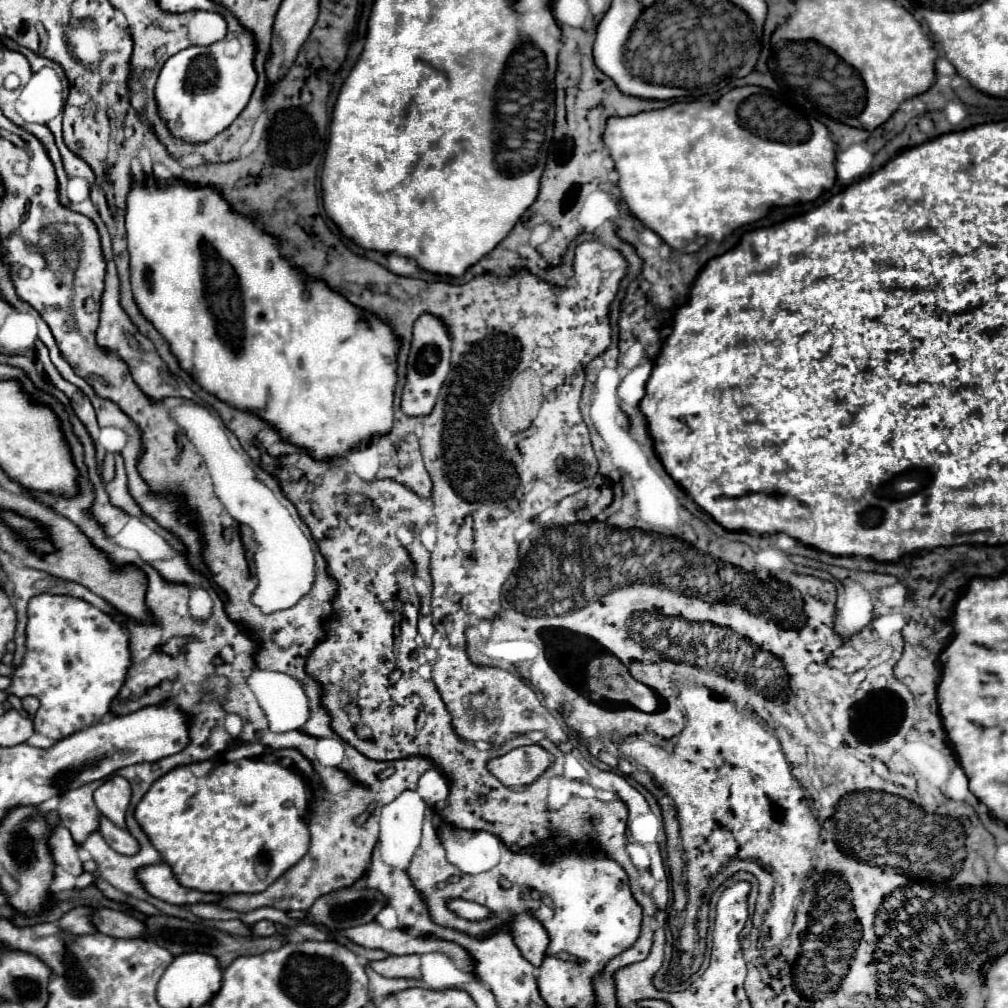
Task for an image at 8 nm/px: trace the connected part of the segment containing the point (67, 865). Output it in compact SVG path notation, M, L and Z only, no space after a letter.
M62 825L58 827L58 833L54 833L54 861L74 877L84 873L82 861L78 857L78 845L74 843L70 831Z

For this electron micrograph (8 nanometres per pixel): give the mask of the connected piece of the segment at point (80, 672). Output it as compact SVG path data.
M42 593L30 599L28 603L28 625L26 625L26 655L18 667L12 669L10 687L6 693L16 697L38 697L40 709L34 715L36 733L62 739L78 729L96 725L112 715L112 701L118 697L124 679L128 675L132 663L130 653L130 637L122 623L118 623L112 615L96 609L94 605L70 597L70 595L50 595Z

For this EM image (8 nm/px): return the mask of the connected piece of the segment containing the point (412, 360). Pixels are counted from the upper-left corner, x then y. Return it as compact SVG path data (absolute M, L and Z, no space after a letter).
M422 313L414 323L414 337L408 357L408 377L402 393L402 411L406 415L428 415L436 403L440 387L450 371L450 355L452 355L452 337L444 319Z

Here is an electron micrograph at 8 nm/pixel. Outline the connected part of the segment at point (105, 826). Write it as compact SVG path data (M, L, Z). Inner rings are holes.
M102 817L102 829L100 835L106 839L106 843L116 849L122 855L136 855L140 851L138 841L124 829L118 829L112 821L108 821L106 817Z

